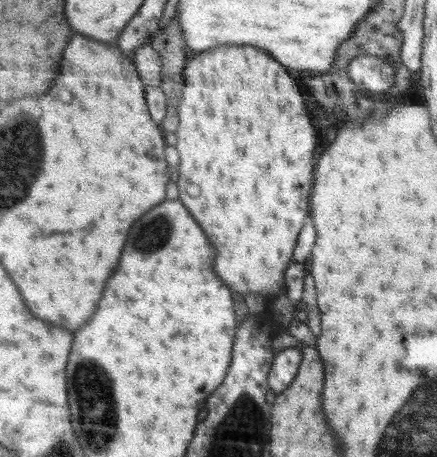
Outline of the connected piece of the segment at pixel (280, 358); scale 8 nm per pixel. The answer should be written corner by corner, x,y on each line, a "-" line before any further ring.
298,347
285,348
275,355
267,378
269,388
274,394
280,394
291,386
301,362
302,353

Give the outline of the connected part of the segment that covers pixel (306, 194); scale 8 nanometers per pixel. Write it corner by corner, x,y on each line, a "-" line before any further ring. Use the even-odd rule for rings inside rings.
226,44
205,50
204,52
195,53
190,56
183,70
183,79
185,80
184,88
182,89
182,100
179,104
179,127
176,129
177,144
176,150
179,154
178,188
180,188
180,200
182,204
190,210
190,214
196,218
198,224
204,224
202,230
206,232
210,242
218,252
220,258
216,258
216,266
214,270
218,272
218,278
226,284
232,286
234,292
238,294
260,294
266,298
266,301
271,305
281,300
281,286
285,284
284,271
293,260
293,252
296,247
296,242
302,228
304,228
304,220
308,220
309,216
309,201
313,190
314,180
314,152
316,152
316,125
310,123
311,116
308,110
308,103
302,99
300,88
296,80
286,71
287,67
276,62
267,52
261,48
250,45
238,46
237,44
-
188,186
198,186
200,194
188,194

